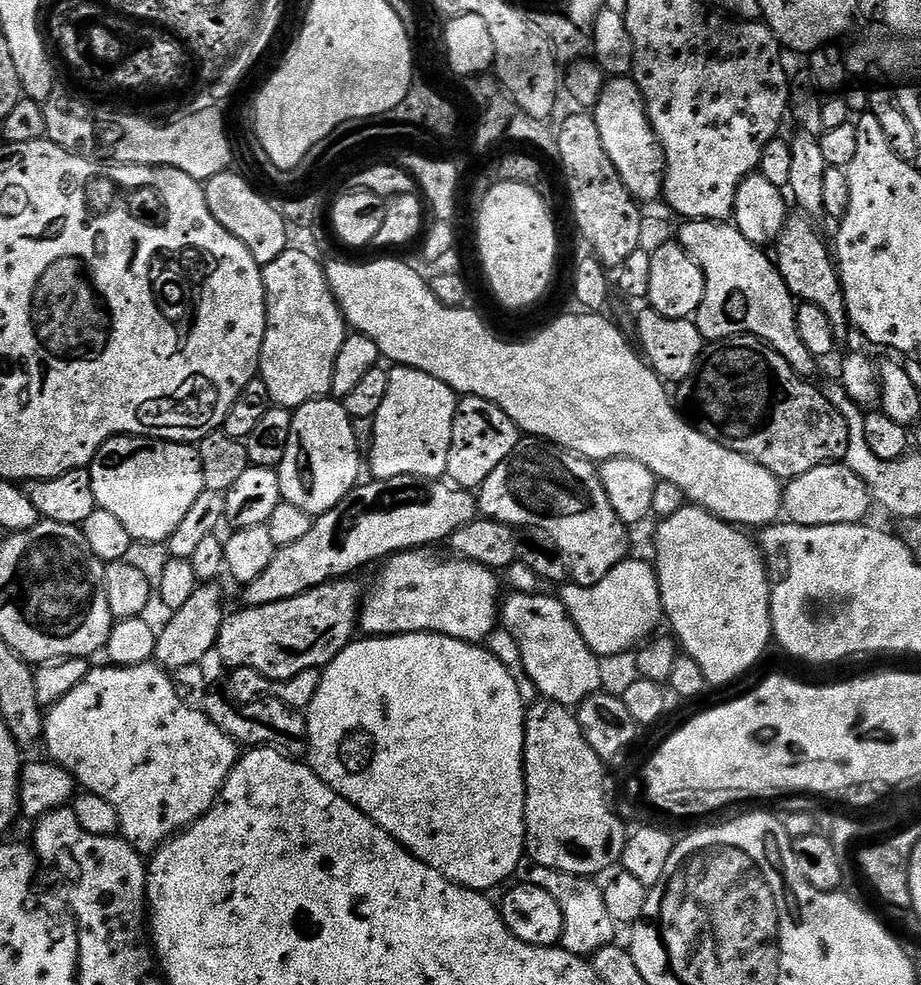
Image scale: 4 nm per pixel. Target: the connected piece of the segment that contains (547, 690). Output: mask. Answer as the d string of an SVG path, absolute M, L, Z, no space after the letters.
M511 593L500 606L500 622L503 629L516 640L521 650L522 662L539 695L545 701L575 709L586 698L597 695L604 684L604 672L600 669L601 657L586 646L578 633L569 612L561 601L543 593Z

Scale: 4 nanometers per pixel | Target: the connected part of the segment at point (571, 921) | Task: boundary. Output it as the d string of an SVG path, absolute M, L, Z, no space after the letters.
M528 856L521 857L514 878L517 883L546 890L562 907L564 926L560 946L568 953L588 958L595 955L598 949L611 947L617 941L615 938L618 926L610 918L609 911L606 909L603 889L599 883L596 885L596 882L591 879L566 875L564 872L542 867Z

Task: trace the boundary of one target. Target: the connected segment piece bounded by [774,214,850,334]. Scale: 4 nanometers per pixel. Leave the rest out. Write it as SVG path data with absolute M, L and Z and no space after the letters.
M789 215L774 245L774 263L797 301L813 304L818 310L822 310L822 314L826 314L834 331L844 334L844 331L849 331L850 321L844 301L844 291L840 285L840 273L829 245L828 248L824 245L812 224L815 223L803 215Z

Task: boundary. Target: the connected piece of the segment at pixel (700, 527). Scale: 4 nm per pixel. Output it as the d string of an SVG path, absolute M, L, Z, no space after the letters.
M686 506L682 510L678 510L678 514L674 514L670 518L659 521L655 525L656 528L656 560L654 559L654 567L656 569L656 577L658 578L658 586L660 587L660 601L664 607L663 615L672 623L675 639L678 641L679 647L690 658L694 658L694 662L698 662L698 666L702 666L702 674L706 674L709 685L728 684L731 680L739 678L743 672L748 672L760 659L764 656L764 651L768 648L768 643L773 643L772 635L772 619L770 618L770 586L768 585L768 569L764 566L764 557L760 555L759 547L755 543L752 544L743 536L745 533L739 527L719 520L704 508L695 506Z

